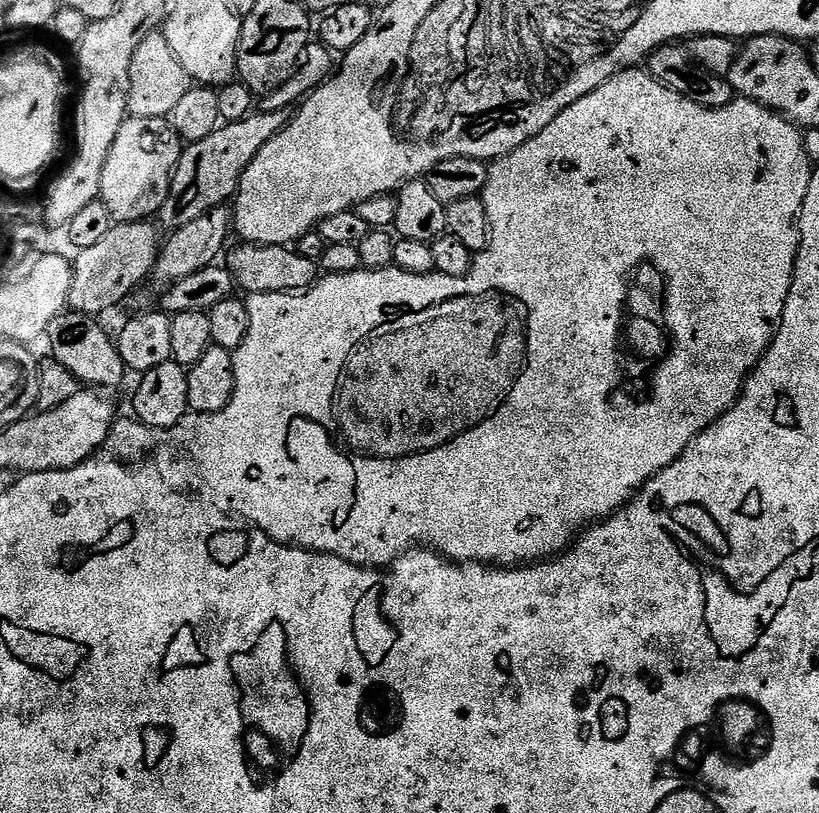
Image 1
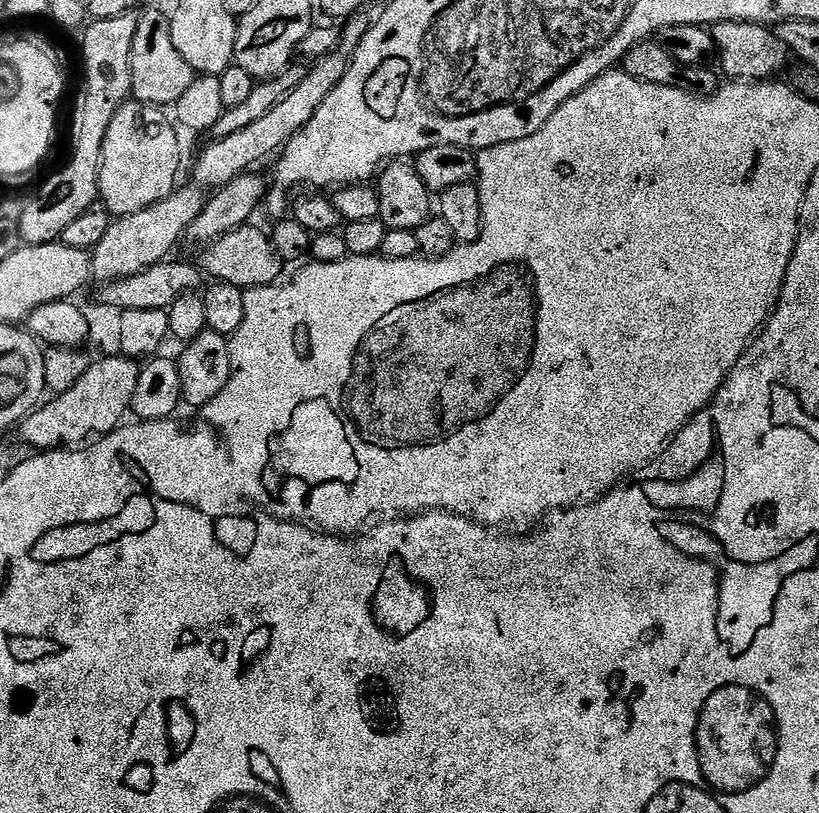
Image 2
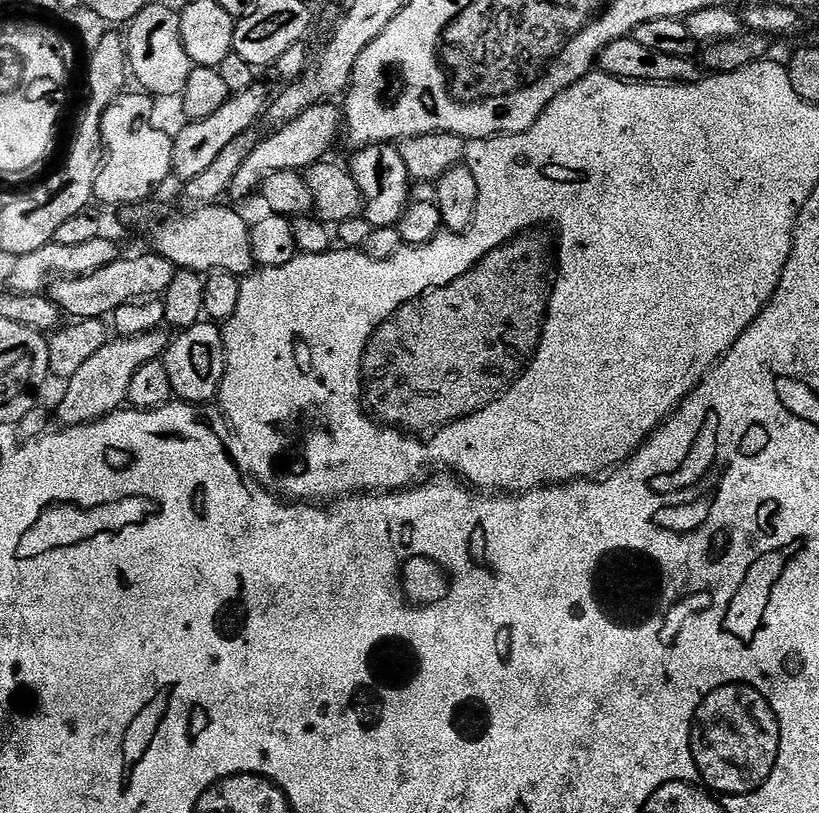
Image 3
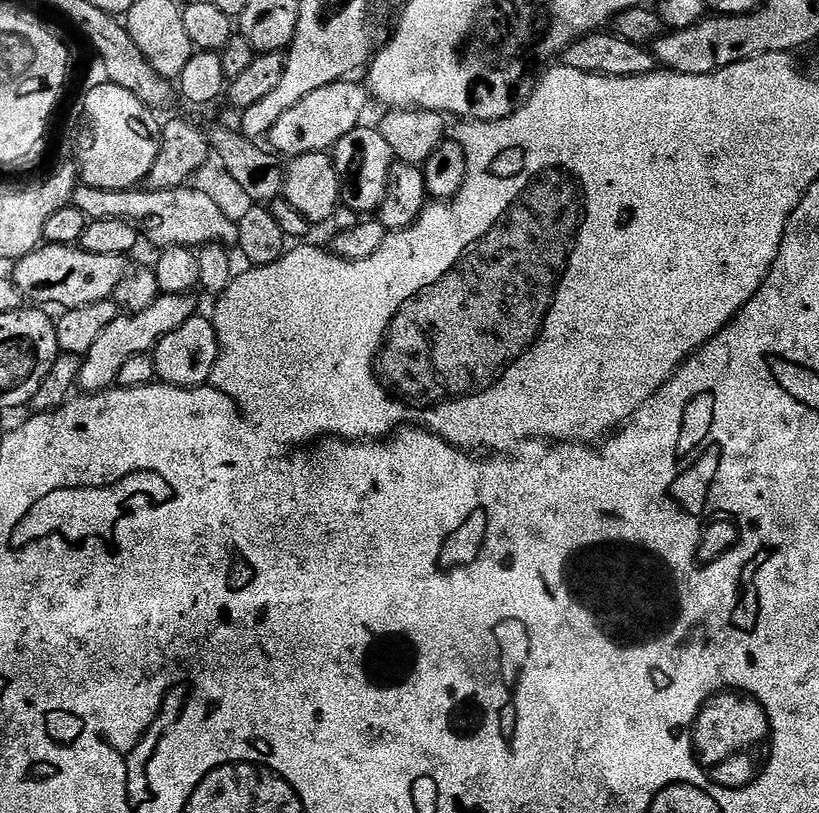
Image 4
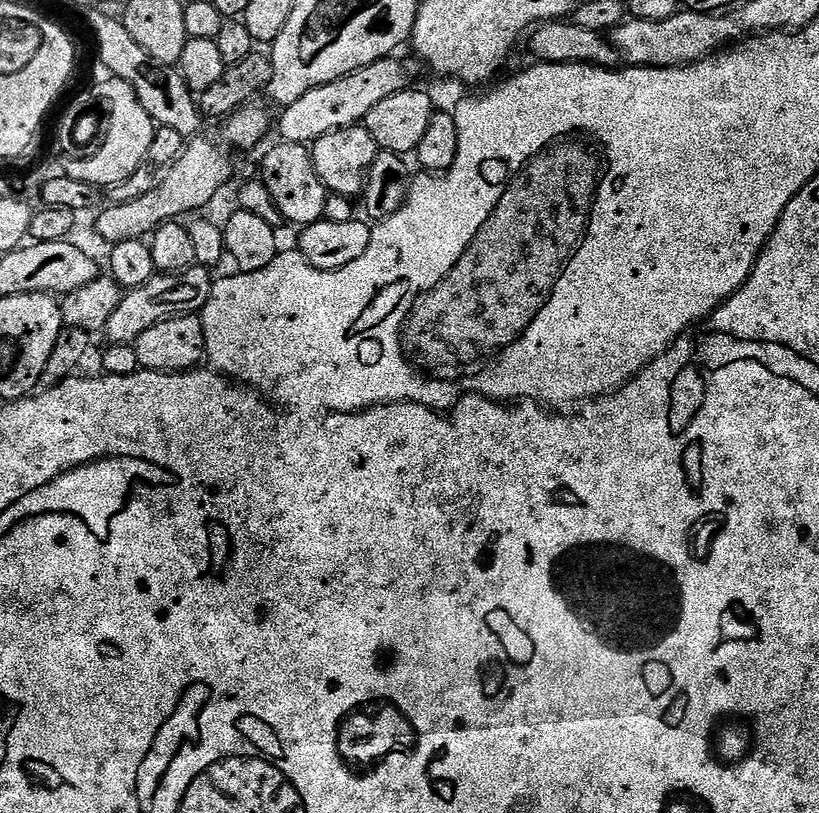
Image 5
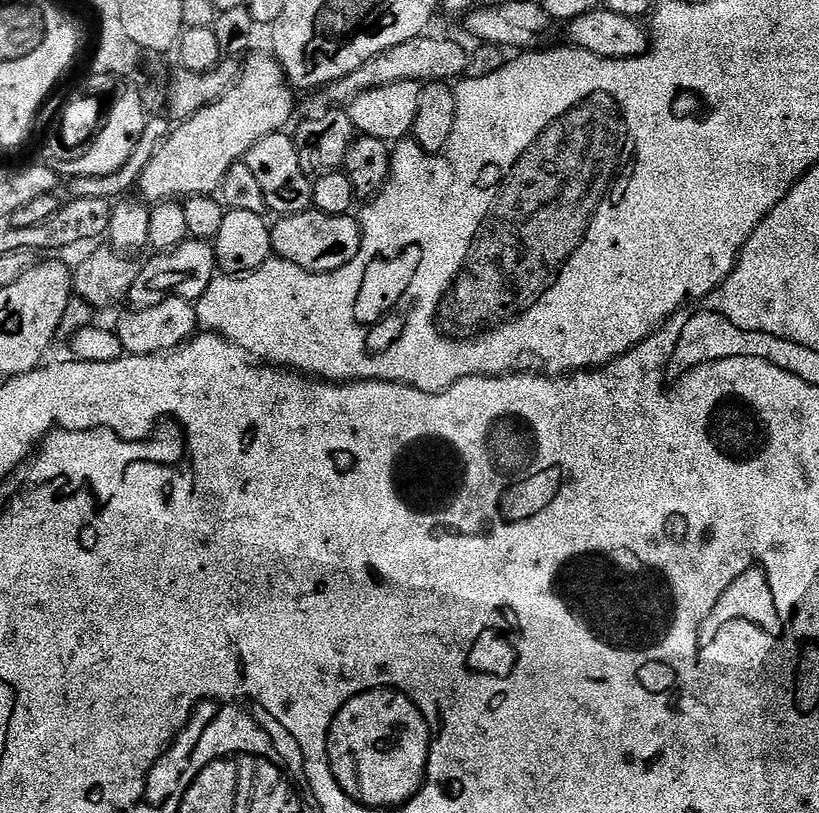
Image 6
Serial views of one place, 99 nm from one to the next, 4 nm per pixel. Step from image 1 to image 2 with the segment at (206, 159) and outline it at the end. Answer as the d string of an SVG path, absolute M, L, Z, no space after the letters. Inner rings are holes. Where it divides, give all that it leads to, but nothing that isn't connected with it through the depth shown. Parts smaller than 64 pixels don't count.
M331 54L317 59L311 65L312 72L310 68L302 83L294 86L294 90L283 96L270 110L270 114L258 118L258 122L250 122L250 126L238 130L238 134L213 139L213 144L201 154L200 161L196 164L195 183L212 190L219 190L234 178L245 175L251 169L248 167L258 163L263 156L268 156L271 152L279 153L300 129L310 123L318 106L326 102L328 95L336 89L338 82L346 74L350 63L349 57L338 55Z

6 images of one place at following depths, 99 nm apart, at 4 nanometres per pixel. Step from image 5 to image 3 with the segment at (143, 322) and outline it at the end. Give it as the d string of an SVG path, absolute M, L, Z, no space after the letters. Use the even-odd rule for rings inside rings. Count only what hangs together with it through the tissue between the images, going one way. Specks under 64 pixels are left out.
M159 331L143 332L140 336L120 336L109 339L96 354L82 362L72 379L67 381L64 397L60 400L60 424L88 424L115 412L127 401L130 378L142 366L151 360L161 359L166 347L166 340L160 337Z

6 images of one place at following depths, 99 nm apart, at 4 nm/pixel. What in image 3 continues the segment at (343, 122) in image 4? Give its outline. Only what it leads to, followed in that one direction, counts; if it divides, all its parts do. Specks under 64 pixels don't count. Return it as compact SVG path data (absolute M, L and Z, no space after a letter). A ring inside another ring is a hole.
M321 102L310 106L306 110L302 110L302 114L298 114L296 118L289 121L288 124L281 124L268 137L261 139L255 146L254 150L250 150L250 154L246 158L246 162L242 162L242 166L238 170L238 174L234 178L230 189L231 195L236 195L236 198L249 197L259 189L262 178L267 177L278 170L307 170L314 164L319 164L325 159L324 156L332 148L332 143L336 140L336 135L339 134L340 128L342 132L342 112L339 107L336 108L332 102Z

